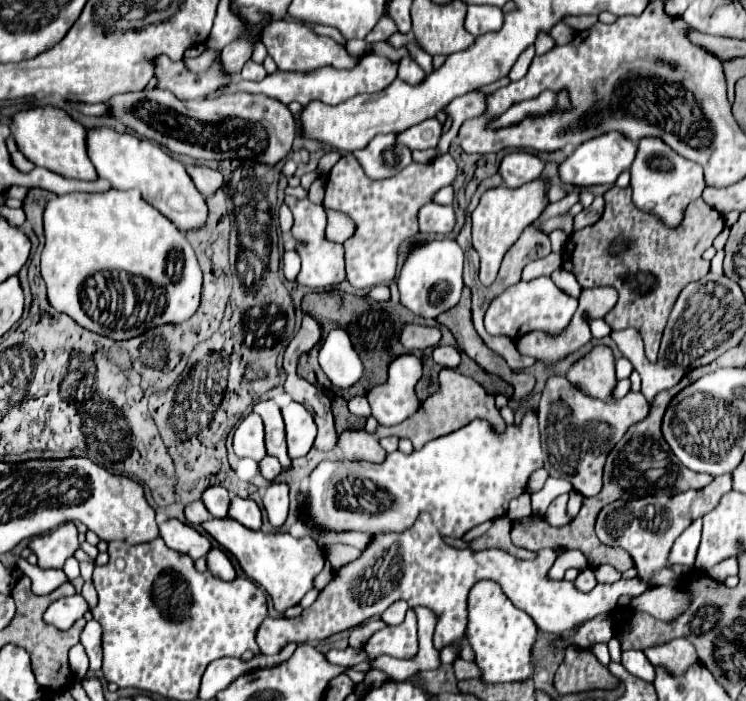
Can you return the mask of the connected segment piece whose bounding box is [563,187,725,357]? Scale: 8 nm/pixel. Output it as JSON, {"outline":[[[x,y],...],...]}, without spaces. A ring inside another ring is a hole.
{"outline":[[[611,187],[603,195],[605,197],[603,217],[595,225],[585,227],[585,229],[581,229],[581,231],[577,231],[569,237],[569,245],[567,245],[567,251],[565,251],[565,257],[563,257],[563,267],[577,277],[581,287],[599,287],[599,285],[617,287],[619,303],[617,303],[617,309],[613,309],[605,317],[607,325],[613,331],[621,331],[621,329],[629,329],[629,327],[637,329],[641,333],[643,341],[645,341],[647,357],[657,357],[659,343],[661,343],[661,337],[663,337],[663,329],[665,329],[669,313],[671,313],[671,309],[673,309],[673,305],[679,297],[679,291],[687,283],[699,281],[709,273],[709,263],[703,261],[701,255],[703,255],[705,247],[711,247],[713,239],[723,231],[725,221],[723,221],[721,213],[717,213],[713,207],[709,207],[703,199],[697,199],[691,205],[687,205],[687,209],[685,209],[685,213],[689,213],[691,217],[683,215],[683,221],[677,227],[667,227],[663,221],[659,221],[657,215],[637,209],[631,201],[629,191],[631,191],[631,187],[625,187],[625,189]],[[615,239],[623,239],[627,243],[627,247],[617,255],[611,253],[611,245],[613,245]]]}

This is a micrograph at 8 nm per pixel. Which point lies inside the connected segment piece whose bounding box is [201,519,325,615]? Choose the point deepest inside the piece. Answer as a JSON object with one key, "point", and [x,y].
{"point":[285,567]}

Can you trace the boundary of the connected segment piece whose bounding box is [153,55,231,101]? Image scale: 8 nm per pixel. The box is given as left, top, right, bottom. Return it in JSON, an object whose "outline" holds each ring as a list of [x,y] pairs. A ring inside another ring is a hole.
{"outline":[[[167,55],[155,57],[155,79],[157,89],[171,91],[179,99],[203,99],[217,91],[221,85],[227,85],[227,75],[219,75],[219,63],[215,61],[207,71],[203,73],[191,73],[183,61],[173,63]]]}

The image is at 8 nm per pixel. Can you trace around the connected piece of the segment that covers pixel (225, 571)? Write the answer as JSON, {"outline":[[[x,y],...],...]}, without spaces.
{"outline":[[[211,549],[207,553],[207,569],[217,579],[223,579],[223,581],[233,581],[235,579],[235,569],[233,569],[229,557],[225,555],[225,551],[221,551],[221,549]]]}

